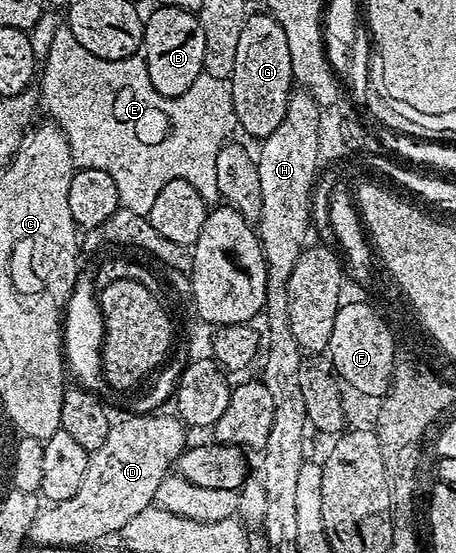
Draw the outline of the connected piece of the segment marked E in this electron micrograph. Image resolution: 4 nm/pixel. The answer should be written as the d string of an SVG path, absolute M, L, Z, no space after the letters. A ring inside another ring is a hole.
M60 25L60 28L53 33L52 40L48 43L48 56L45 59L43 56L42 70L38 75L38 85L39 81L40 99L44 102L45 109L52 114L49 115L51 122L55 123L60 128L61 133L64 134L70 147L73 164L77 168L102 169L102 173L110 173L114 185L118 185L118 197L120 198L121 208L136 214L148 216L150 205L154 205L154 197L158 197L158 189L162 189L162 185L166 185L175 179L190 181L190 185L194 185L194 189L198 189L198 193L204 199L205 203L216 205L221 202L221 197L218 193L218 173L214 170L214 161L218 159L218 149L224 143L229 142L231 135L228 134L232 130L235 132L238 127L236 114L234 113L232 85L229 80L203 74L198 77L198 81L194 81L194 85L190 85L190 89L186 89L186 93L182 93L178 97L162 97L162 93L158 93L158 89L154 89L154 85L150 85L150 73L139 54L134 54L118 61L94 57L94 53L82 49L82 45L78 45L78 41L74 41L74 33L70 33L67 26Z

